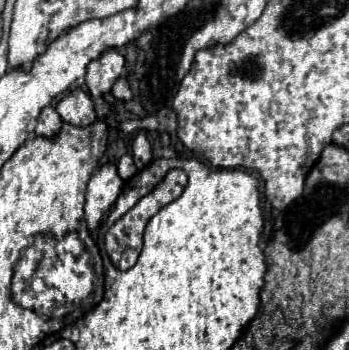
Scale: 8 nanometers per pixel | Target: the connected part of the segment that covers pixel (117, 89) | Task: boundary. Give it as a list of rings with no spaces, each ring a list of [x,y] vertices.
[[[119,77],[119,79],[117,79],[117,83],[113,85],[111,93],[115,95],[117,99],[123,99],[123,101],[127,101],[127,99],[132,99],[133,97],[133,93],[125,77]]]

